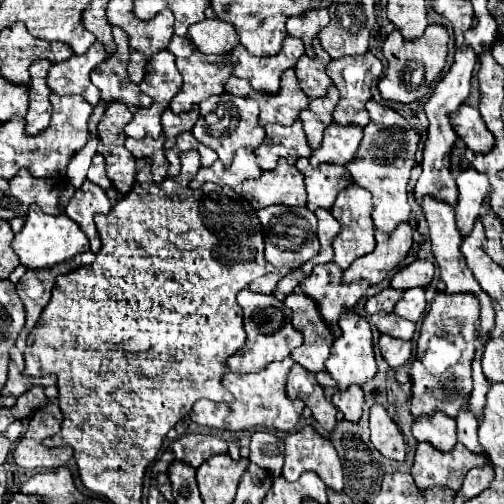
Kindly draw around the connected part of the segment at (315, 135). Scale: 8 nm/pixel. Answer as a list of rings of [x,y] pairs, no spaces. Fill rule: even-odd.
[[[309,104],[309,108],[305,108],[301,112],[301,122],[303,122],[303,128],[305,128],[305,134],[307,134],[307,142],[313,150],[317,150],[321,146],[321,140],[323,140],[323,130],[333,122],[331,118],[331,110],[329,112],[323,112],[323,116],[313,110],[313,106]]]

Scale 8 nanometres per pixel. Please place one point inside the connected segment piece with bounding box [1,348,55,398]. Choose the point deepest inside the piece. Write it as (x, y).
(17, 383)

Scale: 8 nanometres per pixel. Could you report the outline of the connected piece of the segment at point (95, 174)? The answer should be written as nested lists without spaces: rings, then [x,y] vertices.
[[[95,154],[93,156],[93,164],[91,164],[89,172],[87,172],[87,180],[91,180],[93,184],[97,184],[103,190],[111,188],[109,178],[107,178],[107,172],[105,172],[105,160],[103,160],[101,154]]]

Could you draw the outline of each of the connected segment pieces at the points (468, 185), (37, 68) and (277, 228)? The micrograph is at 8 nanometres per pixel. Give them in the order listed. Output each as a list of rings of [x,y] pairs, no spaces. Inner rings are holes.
[[[469,168],[459,172],[459,202],[455,206],[455,222],[461,236],[467,236],[473,230],[475,220],[483,212],[483,200],[489,194],[489,180],[485,174]]]
[[[37,60],[29,66],[31,82],[27,86],[29,92],[29,112],[25,116],[25,132],[29,136],[35,136],[37,132],[43,132],[49,126],[51,118],[51,102],[49,102],[49,88],[45,84],[45,76],[49,72],[51,64],[49,60]]]
[[[269,206],[255,212],[261,228],[263,228],[263,242],[265,242],[265,260],[273,264],[273,272],[249,284],[253,292],[271,294],[277,282],[287,276],[291,270],[303,266],[319,252],[319,238],[317,238],[317,218],[307,208],[285,208],[285,206]]]

